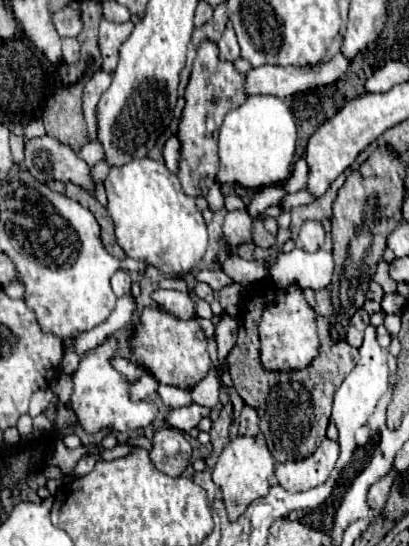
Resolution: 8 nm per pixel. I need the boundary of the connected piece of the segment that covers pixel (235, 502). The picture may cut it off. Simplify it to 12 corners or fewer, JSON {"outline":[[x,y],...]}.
{"outline":[[234,436],[212,480],[230,520],[266,496],[274,458],[262,436]]}

